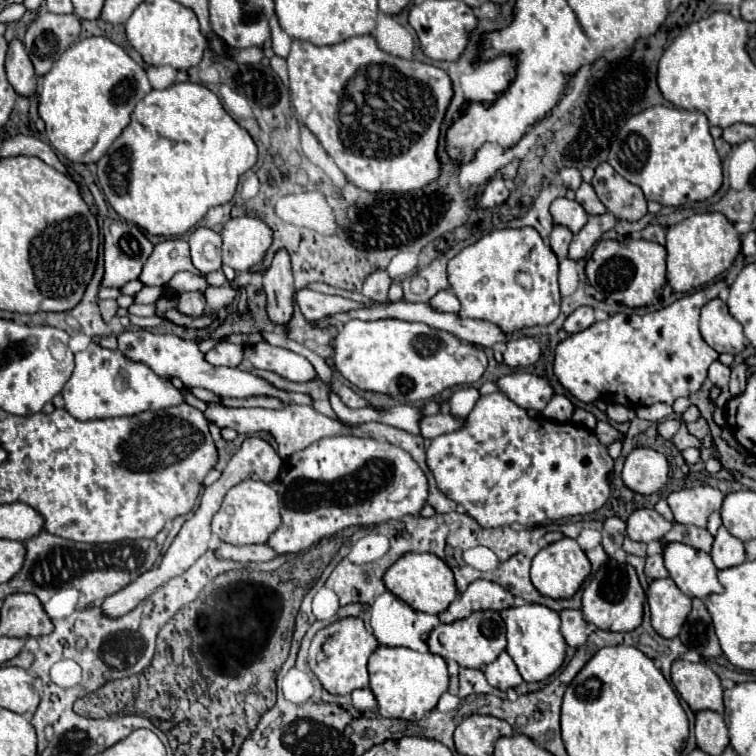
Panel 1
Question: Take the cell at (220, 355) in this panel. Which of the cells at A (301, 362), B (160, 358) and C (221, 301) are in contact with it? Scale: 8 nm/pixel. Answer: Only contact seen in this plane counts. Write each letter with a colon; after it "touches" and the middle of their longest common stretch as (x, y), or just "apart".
A: touches (243, 353)
B: touches (219, 365)
C: apart

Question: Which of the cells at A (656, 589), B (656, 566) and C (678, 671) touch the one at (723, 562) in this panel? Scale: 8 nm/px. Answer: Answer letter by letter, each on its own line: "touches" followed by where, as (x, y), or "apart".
A: apart
B: apart
C: apart

